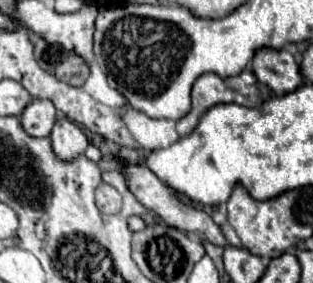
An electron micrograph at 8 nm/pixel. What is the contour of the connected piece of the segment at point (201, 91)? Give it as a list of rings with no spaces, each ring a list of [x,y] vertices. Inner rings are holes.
[[[243,71],[238,76],[231,78],[219,77],[219,75],[215,75],[215,73],[203,73],[203,75],[195,81],[193,91],[191,91],[191,111],[189,111],[183,119],[177,121],[177,133],[179,133],[179,137],[189,135],[189,133],[197,127],[201,115],[203,115],[207,109],[211,109],[213,105],[219,105],[219,103],[237,103],[245,105],[245,107],[259,107],[269,95],[271,95],[269,87],[265,87],[263,83],[259,83],[255,75],[249,77],[247,71]]]

